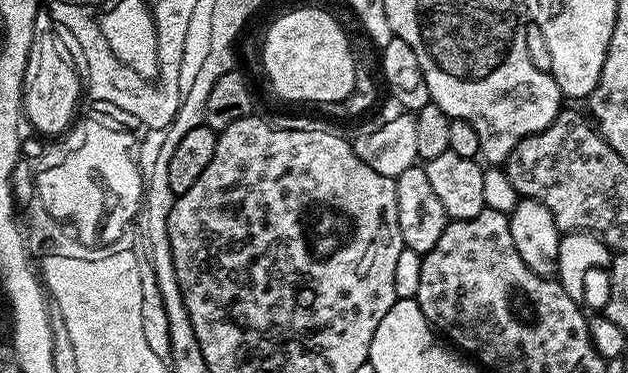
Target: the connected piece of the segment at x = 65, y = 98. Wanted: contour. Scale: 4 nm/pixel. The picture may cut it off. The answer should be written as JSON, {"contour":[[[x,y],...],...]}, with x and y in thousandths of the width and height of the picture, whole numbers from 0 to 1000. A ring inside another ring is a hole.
{"contour":[[[51,56],[46,64],[46,123],[40,137],[38,166],[32,172],[30,228],[30,319],[43,340],[59,335],[57,354],[65,362],[83,362],[92,354],[94,338],[110,330],[110,276],[132,255],[132,209],[111,185],[46,185],[53,142],[59,164],[53,174],[105,174],[100,150],[110,131],[78,131],[78,67],[81,56]]]}

